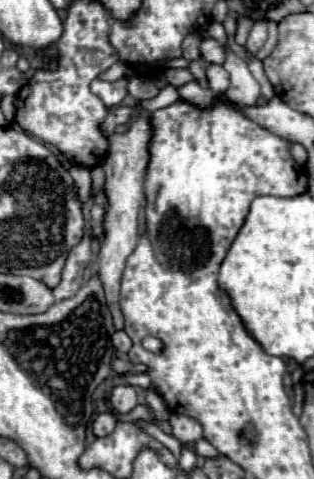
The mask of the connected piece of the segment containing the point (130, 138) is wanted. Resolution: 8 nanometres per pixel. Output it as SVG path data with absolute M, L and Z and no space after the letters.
M140 112L136 116L134 122L130 122L128 130L124 134L112 134L108 138L110 146L108 146L108 154L106 160L102 164L104 172L106 172L106 196L108 196L108 214L104 220L106 226L106 234L104 240L100 242L100 252L98 252L98 274L104 282L104 290L106 290L106 302L108 308L114 316L114 328L120 330L124 320L122 320L122 312L118 306L118 290L120 290L120 276L126 264L126 258L130 256L130 252L136 248L138 244L138 214L140 208L146 200L142 188L144 188L144 178L146 178L146 164L150 162L150 152L148 152L148 144L152 140L152 124L150 124L150 112Z

